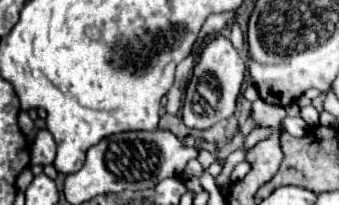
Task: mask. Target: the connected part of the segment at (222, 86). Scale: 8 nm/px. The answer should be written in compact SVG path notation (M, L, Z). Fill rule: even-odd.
M223 35L211 37L201 55L199 61L193 67L193 75L187 83L187 95L183 103L183 121L189 129L205 129L215 125L217 121L225 121L235 111L235 99L239 95L241 83L243 83L245 63L239 57L237 49L231 45L231 41Z

